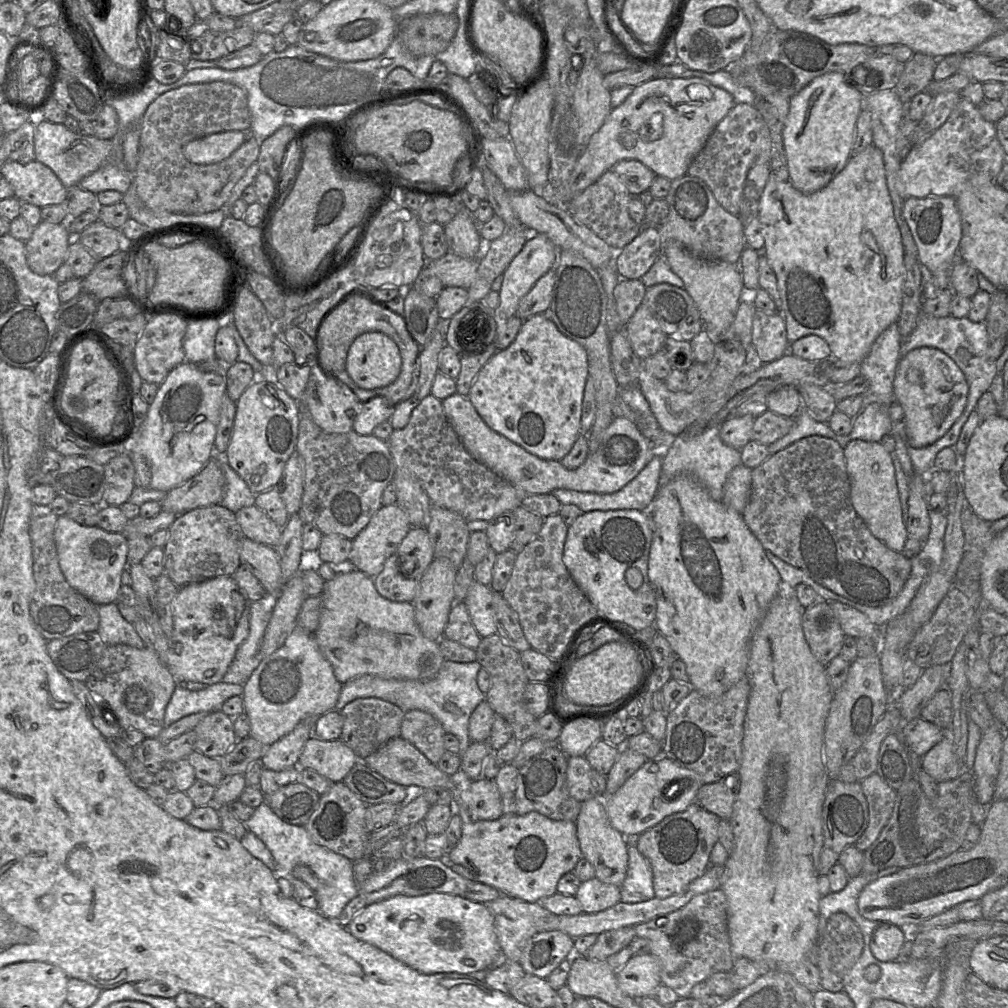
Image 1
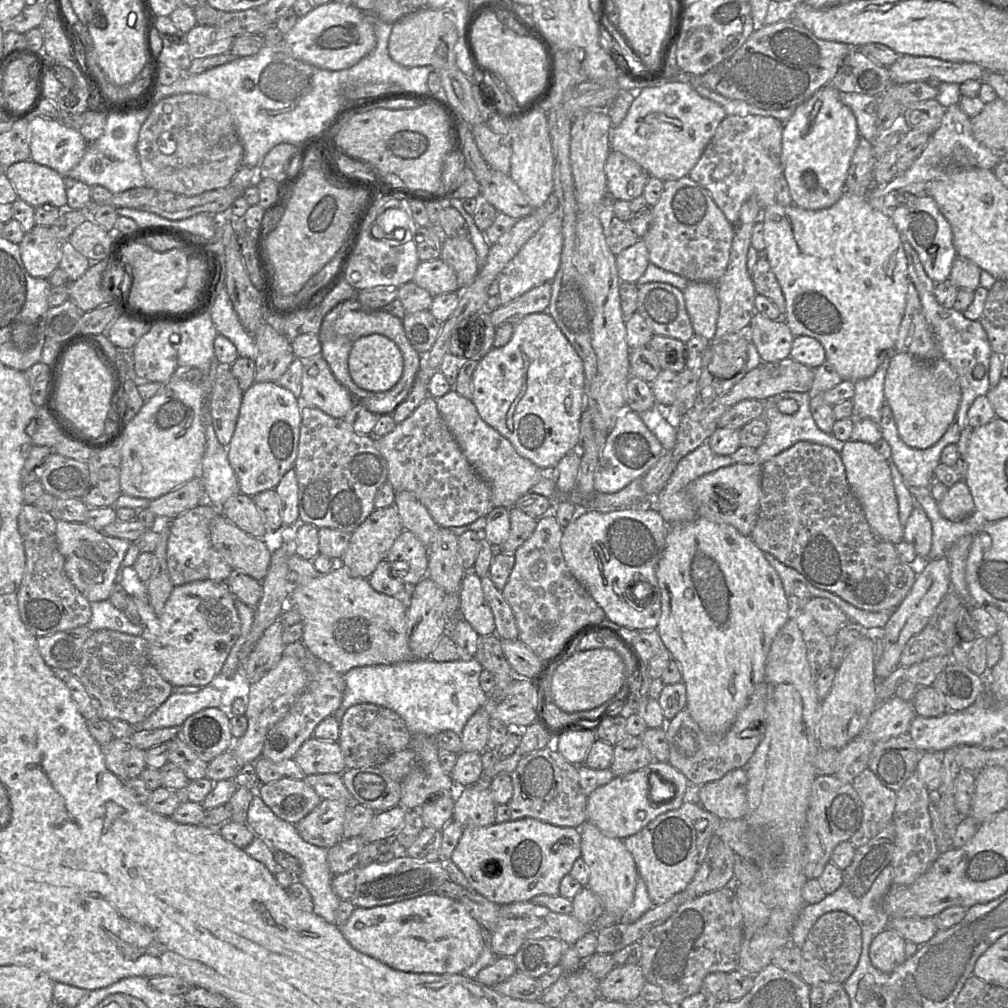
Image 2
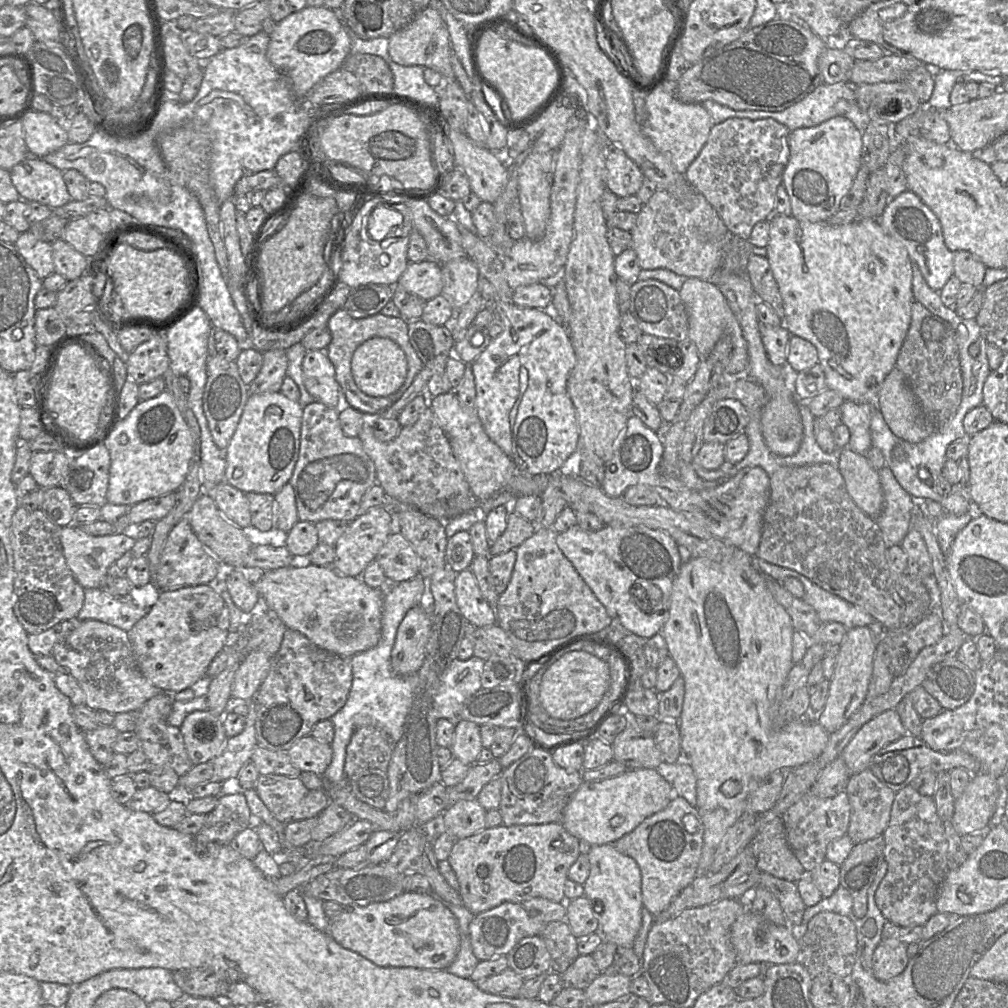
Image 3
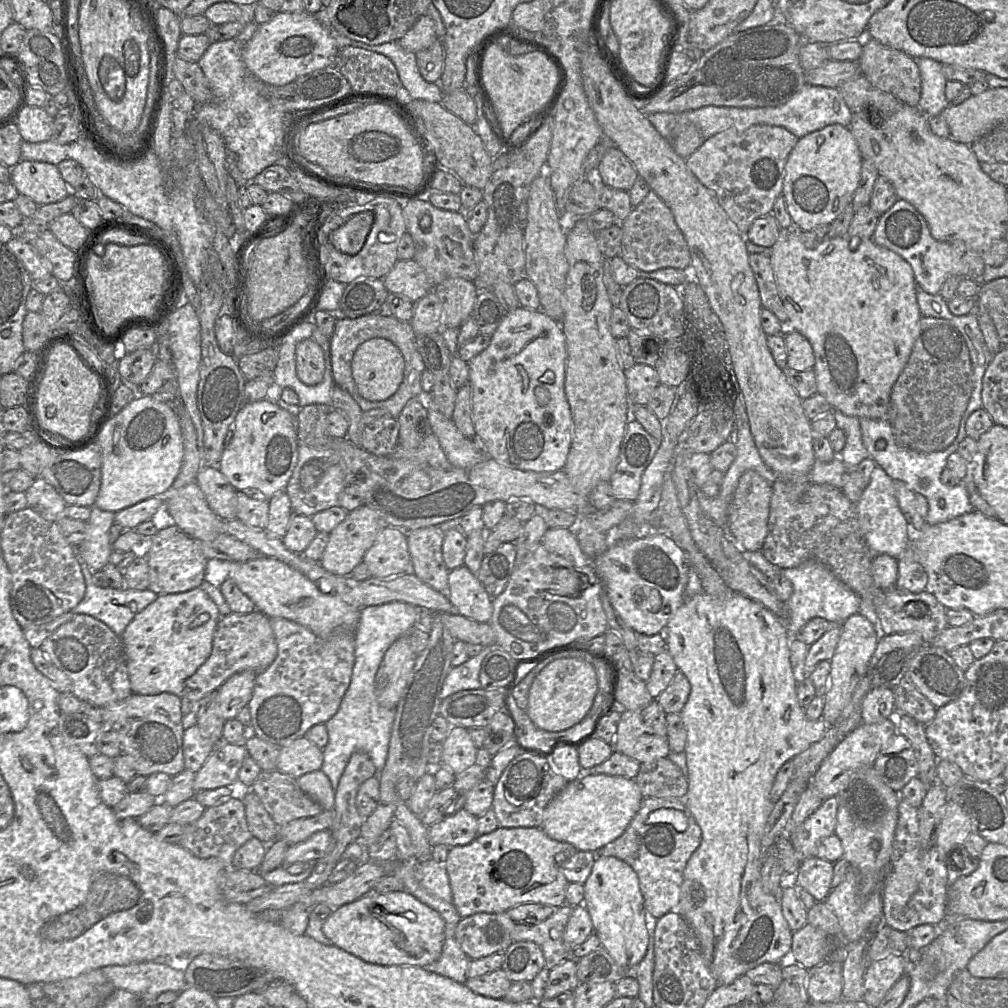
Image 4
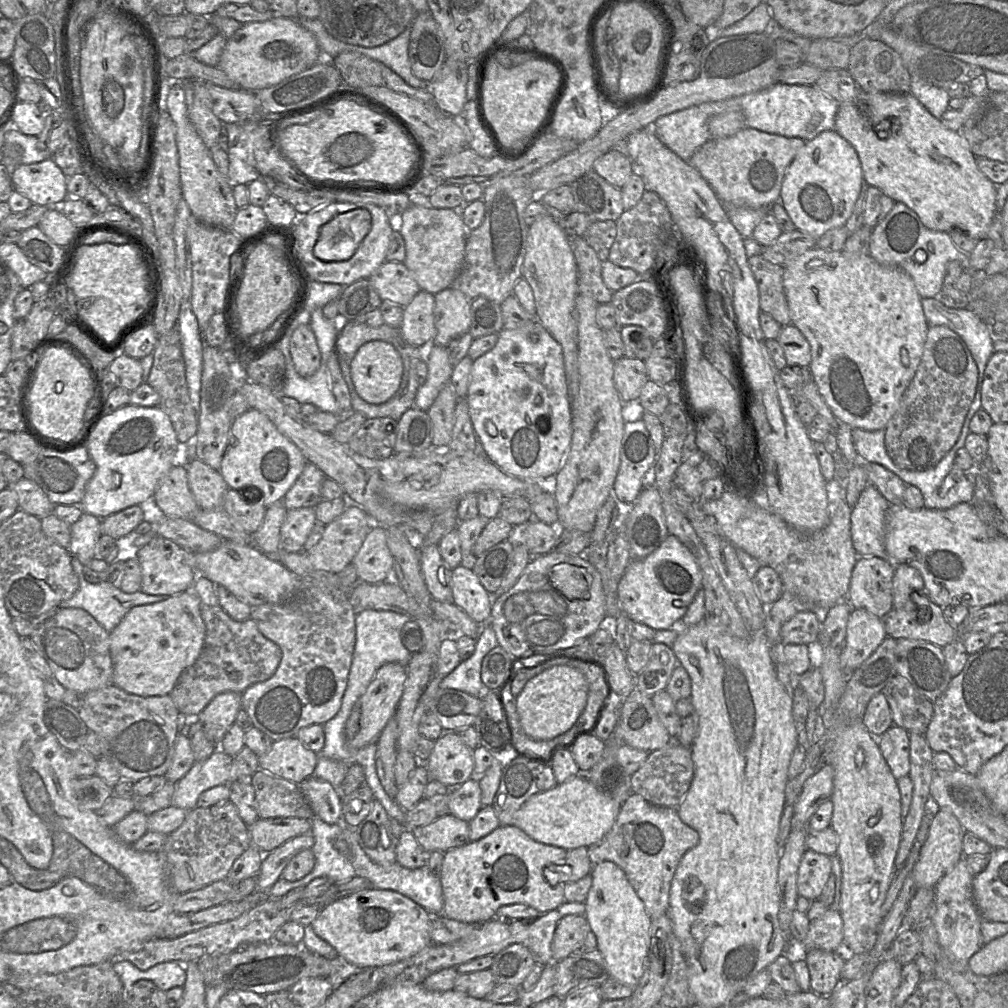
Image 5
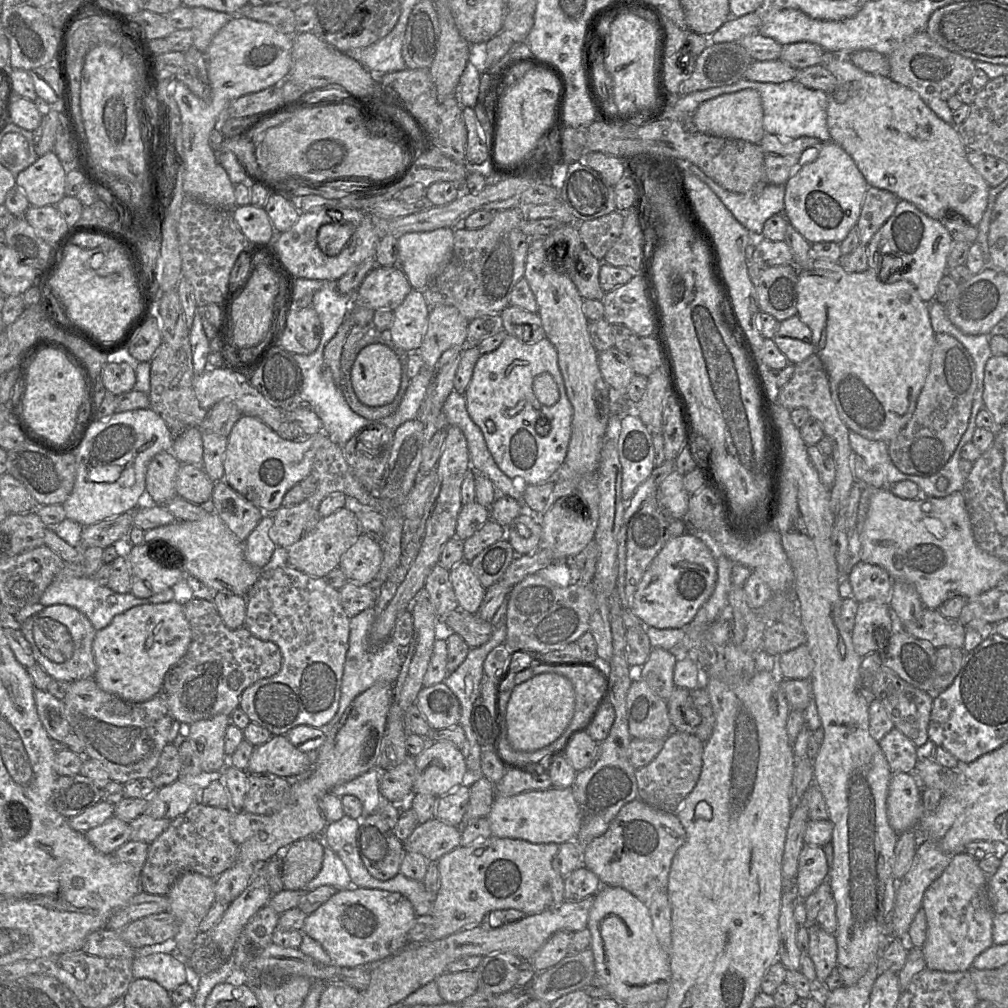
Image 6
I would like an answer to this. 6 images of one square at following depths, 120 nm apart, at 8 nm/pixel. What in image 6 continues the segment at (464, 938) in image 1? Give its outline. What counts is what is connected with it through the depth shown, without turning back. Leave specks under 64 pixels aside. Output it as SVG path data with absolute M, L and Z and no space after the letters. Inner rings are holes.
M350 887L338 890L317 910L307 915L304 926L299 931L318 941L329 954L333 964L354 968L380 963L402 950L409 944L408 933L416 917L412 903L399 892Z

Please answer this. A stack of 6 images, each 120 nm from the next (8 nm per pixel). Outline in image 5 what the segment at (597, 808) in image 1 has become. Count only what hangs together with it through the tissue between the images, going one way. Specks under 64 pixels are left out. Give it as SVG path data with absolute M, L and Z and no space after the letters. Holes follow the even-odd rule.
M610 861L598 863L593 866L591 876L592 885L584 902L585 917L596 935L597 949L606 962L610 978L635 988L645 971L652 918L618 865Z

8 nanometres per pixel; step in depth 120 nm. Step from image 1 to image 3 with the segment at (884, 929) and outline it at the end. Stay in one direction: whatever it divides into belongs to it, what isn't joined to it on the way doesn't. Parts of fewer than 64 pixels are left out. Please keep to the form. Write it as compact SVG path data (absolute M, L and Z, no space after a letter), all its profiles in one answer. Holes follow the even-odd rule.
M892 939L882 940L873 953L873 973L880 981L901 974L909 961L907 944Z

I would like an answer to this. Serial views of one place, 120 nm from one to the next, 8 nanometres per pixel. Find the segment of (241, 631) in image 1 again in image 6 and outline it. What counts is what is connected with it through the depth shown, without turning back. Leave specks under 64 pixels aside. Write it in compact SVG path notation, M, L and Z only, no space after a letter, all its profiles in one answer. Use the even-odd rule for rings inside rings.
M172 600L157 604L136 605L117 614L105 628L96 631L92 649L97 669L93 678L102 690L122 700L128 702L149 700L157 696L166 673L186 653L190 640L191 630L182 604Z

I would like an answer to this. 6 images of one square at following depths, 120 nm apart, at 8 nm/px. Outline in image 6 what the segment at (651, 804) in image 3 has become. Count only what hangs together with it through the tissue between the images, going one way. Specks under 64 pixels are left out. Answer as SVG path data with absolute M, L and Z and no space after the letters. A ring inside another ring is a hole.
M572 787L528 791L511 797L496 798L487 815L493 836L521 839L533 844L563 844L573 841L581 827L581 812Z

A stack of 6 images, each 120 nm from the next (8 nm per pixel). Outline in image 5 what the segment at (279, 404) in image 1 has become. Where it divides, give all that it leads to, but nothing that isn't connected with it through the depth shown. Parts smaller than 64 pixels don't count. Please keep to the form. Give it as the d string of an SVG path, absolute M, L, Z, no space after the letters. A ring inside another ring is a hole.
M249 409L232 422L228 447L223 455L219 472L229 488L251 490L242 493L248 502L256 502L262 495L263 505L269 507L283 500L306 463L307 460L298 447L281 434L265 414L256 409Z

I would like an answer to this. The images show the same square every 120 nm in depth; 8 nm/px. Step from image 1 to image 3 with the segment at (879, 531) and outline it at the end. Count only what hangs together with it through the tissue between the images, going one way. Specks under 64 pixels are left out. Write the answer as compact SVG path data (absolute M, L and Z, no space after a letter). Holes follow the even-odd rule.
M848 447L841 449L838 469L851 499L865 514L875 519L882 511L884 500L878 471L870 465L865 455L858 454Z

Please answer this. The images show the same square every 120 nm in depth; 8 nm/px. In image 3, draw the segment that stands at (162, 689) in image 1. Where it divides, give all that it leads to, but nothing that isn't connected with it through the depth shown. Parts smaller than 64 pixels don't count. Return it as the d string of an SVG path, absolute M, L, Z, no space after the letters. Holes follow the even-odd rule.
M98 620L81 621L67 637L54 645L51 656L78 681L85 693L85 705L94 711L104 710L112 714L137 711L150 698L164 692L140 671L128 633Z

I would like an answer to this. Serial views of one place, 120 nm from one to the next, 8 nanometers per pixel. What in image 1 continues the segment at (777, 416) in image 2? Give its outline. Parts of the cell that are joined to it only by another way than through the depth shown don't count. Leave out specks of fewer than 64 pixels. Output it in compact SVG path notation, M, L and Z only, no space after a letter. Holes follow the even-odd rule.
M803 407L794 417L794 425L789 433L768 445L769 452L773 455L809 436L823 436L833 439L838 442L843 449L851 441L849 435L836 434L827 423L816 420L809 410Z

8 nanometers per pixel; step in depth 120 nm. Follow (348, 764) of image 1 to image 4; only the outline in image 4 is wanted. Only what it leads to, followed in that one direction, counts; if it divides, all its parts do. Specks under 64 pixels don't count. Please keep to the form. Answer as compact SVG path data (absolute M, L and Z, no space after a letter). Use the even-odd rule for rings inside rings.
M302 736L280 748L276 770L298 779L306 773L320 770L322 763L323 749Z

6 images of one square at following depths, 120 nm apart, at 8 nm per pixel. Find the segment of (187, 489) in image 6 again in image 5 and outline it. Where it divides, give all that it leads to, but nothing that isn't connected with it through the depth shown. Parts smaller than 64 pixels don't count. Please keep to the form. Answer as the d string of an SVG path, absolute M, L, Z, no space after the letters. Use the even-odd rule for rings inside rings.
M198 458L192 459L187 466L188 485L201 509L221 509L223 497L229 488L218 470Z

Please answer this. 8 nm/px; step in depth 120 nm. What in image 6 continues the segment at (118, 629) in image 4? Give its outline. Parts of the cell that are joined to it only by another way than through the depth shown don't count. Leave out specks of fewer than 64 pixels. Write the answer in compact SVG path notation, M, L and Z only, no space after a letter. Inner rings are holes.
M57 574L52 583L40 597L39 603L46 606L54 604L64 604L76 608L83 613L91 622L95 630L105 628L114 616L120 614L136 605L157 604L169 602L174 598L173 588L168 588L161 593L157 593L148 598L137 598L130 593L117 593L108 586L102 586L92 577L72 577L63 574Z

